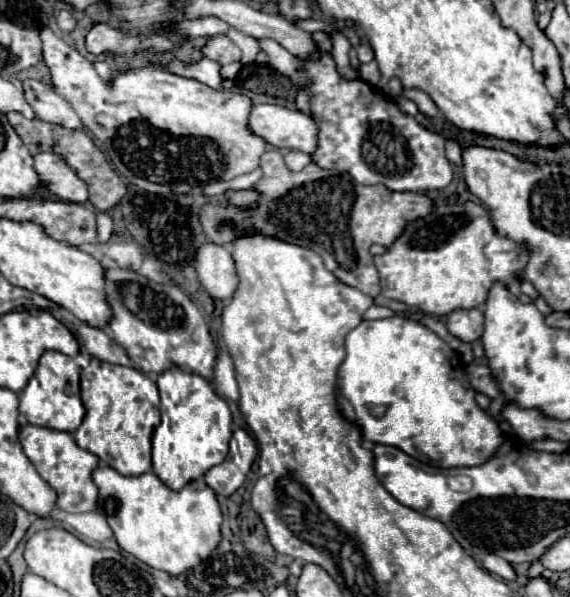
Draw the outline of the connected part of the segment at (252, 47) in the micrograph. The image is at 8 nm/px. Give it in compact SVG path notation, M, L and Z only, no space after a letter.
M233 28L227 30L227 36L241 48L241 52L243 52L241 64L251 64L251 62L255 62L255 56L259 54L259 44L257 44L255 38L245 36L245 34L241 34L239 30L233 30Z

